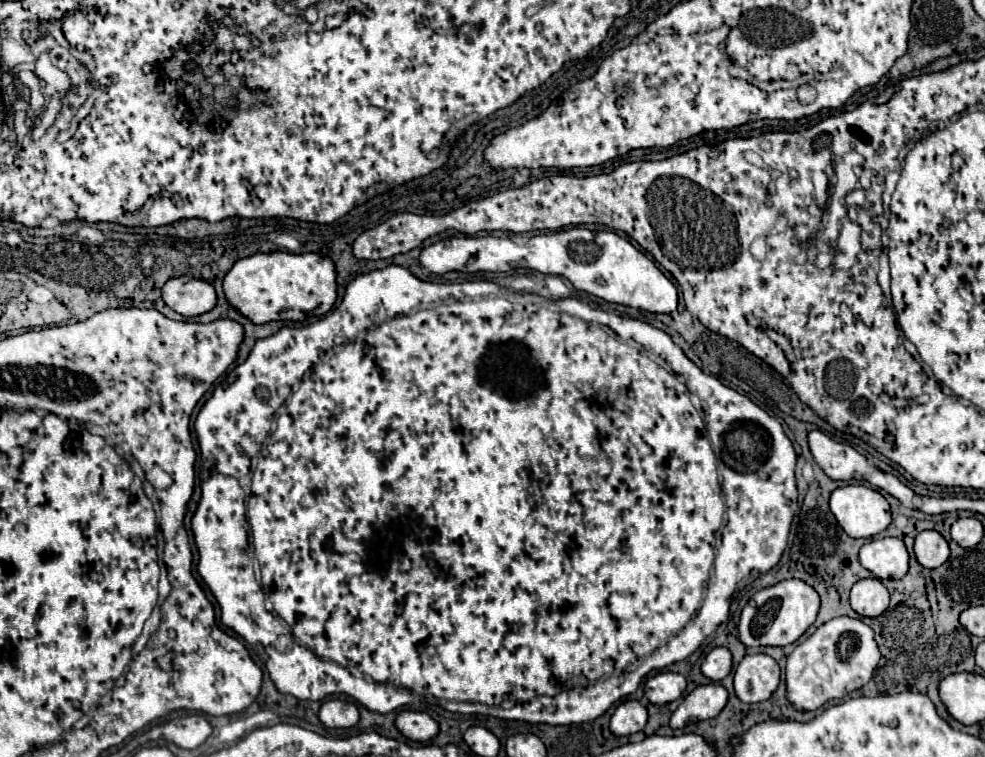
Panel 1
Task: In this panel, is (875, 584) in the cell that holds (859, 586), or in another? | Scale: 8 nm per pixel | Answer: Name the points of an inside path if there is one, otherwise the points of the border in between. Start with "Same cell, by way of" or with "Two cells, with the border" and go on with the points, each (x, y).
Same cell, by way of (867, 585)

